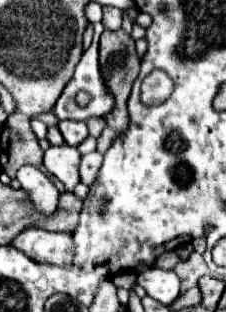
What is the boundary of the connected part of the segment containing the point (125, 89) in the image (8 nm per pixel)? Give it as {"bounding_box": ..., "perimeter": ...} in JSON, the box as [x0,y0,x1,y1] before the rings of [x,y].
{"bounding_box":[100,28,140,132],"perimeter":[[[122,28],[114,30],[114,32],[112,30],[102,32],[102,36],[100,36],[100,66],[102,66],[102,74],[106,78],[106,84],[108,84],[110,92],[114,94],[114,98],[116,98],[116,108],[104,120],[108,122],[110,128],[124,132],[128,128],[128,122],[130,122],[128,112],[126,112],[126,100],[130,96],[132,84],[134,84],[134,80],[138,76],[138,70],[140,70],[136,44],[134,44],[134,40],[132,40],[132,36],[128,32],[124,32]]]}

